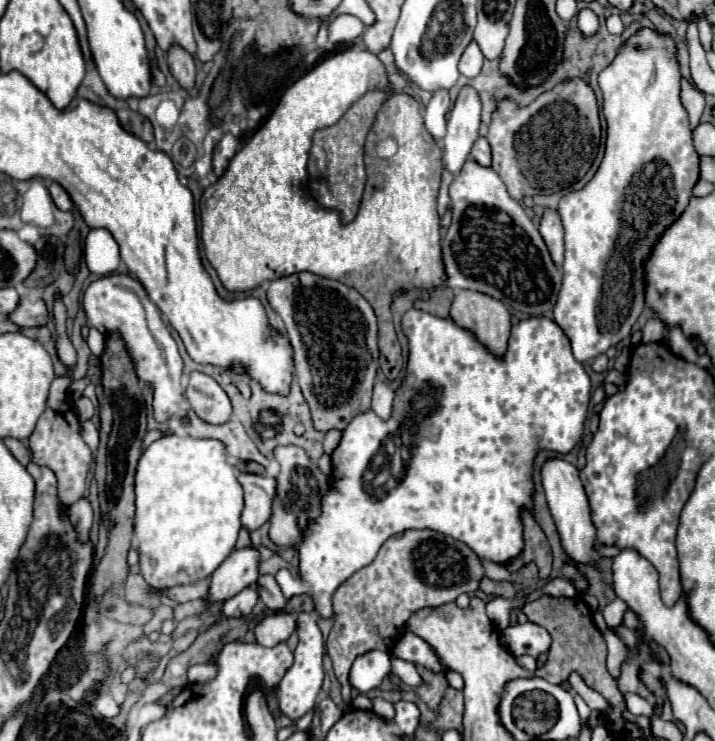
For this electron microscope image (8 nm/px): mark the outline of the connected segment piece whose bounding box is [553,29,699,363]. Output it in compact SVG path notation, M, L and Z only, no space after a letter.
M641 29L631 37L619 49L613 65L599 75L603 115L607 119L605 157L595 177L583 189L563 195L557 209L565 227L565 261L563 285L553 315L581 363L605 353L631 333L645 307L645 263L661 235L681 217L693 197L691 191L699 179L699 155L693 147L687 111L679 101L679 81L673 41L651 29Z

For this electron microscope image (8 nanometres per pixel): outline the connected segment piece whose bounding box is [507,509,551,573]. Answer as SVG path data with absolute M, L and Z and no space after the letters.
M521 509L521 521L523 521L523 541L525 541L525 545L523 545L523 551L507 563L507 569L511 573L517 573L521 567L525 567L529 561L533 561L535 553L549 553L551 551L545 533L537 525L537 521L529 513L529 509Z

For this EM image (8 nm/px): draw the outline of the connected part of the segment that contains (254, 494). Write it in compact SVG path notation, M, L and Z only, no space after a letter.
M239 473L239 483L245 491L245 509L241 515L243 527L255 531L273 515L273 499L277 497L277 479L253 473Z

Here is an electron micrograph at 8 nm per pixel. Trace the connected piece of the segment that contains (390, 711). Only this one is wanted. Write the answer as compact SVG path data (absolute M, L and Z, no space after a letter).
M375 697L375 699L373 699L373 711L375 711L377 715L381 715L381 717L389 717L389 719L393 719L393 715L395 715L393 705L391 705L389 701L381 699L381 697Z

